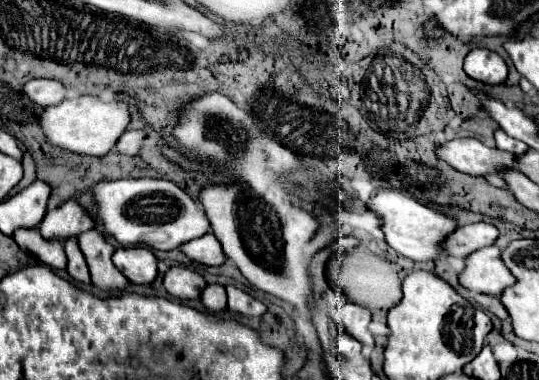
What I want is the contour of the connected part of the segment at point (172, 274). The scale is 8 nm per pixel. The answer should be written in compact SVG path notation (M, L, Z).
M171 266L165 272L163 278L163 286L165 290L181 300L195 300L201 296L201 290L207 286L207 282L203 280L201 274L183 268L183 266Z

